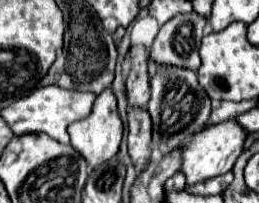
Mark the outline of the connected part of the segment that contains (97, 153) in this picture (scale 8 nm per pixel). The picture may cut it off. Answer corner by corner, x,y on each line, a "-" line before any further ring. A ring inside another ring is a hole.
104,89
100,95
96,95
94,105
90,115
86,115
84,119
74,121
72,125
68,125
68,135
70,135
70,145
84,155
84,159
88,161
90,167
96,167
108,159
112,159
118,153
120,141
122,141
122,121
118,115
118,107
116,107
116,95
112,93
112,89

